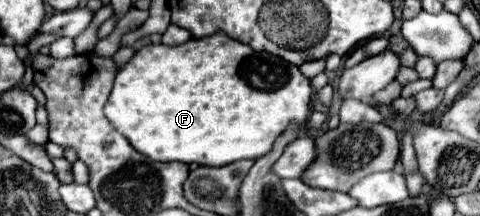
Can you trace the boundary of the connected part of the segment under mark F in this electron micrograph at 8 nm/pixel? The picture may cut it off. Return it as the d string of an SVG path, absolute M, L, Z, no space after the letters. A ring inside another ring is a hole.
M216 31L214 35L202 37L202 39L190 39L182 45L176 47L166 47L166 45L148 45L142 47L118 73L114 79L114 87L112 93L104 105L104 115L108 117L108 121L114 125L116 131L120 131L136 151L140 151L142 155L154 159L154 161L180 161L180 163L198 163L198 165L228 165L240 159L258 159L266 153L270 153L274 141L290 127L290 123L296 123L300 129L308 125L308 119L312 115L312 83L308 77L304 77L300 73L300 69L292 63L286 63L282 57L270 55L266 51L254 51L252 47L238 43L234 39L230 39L226 33Z

